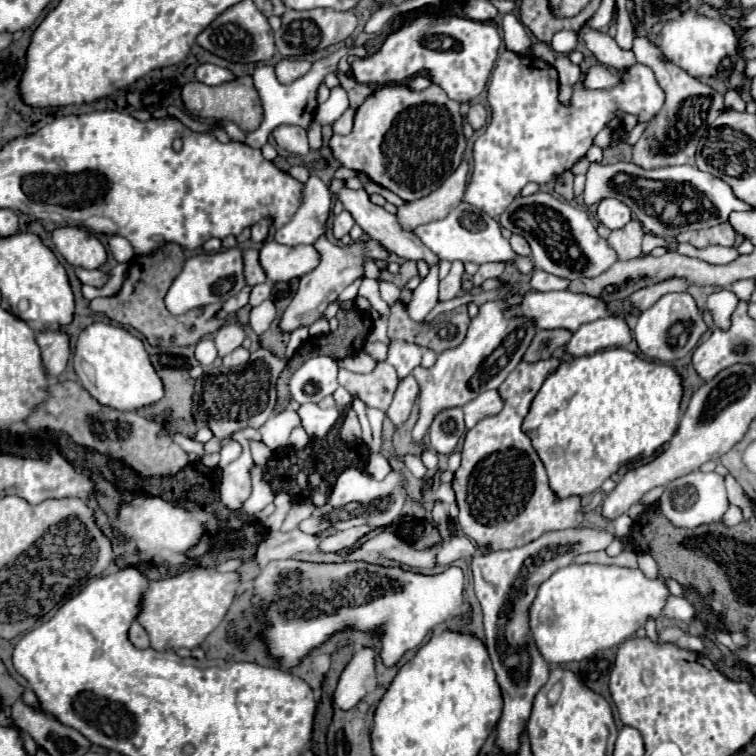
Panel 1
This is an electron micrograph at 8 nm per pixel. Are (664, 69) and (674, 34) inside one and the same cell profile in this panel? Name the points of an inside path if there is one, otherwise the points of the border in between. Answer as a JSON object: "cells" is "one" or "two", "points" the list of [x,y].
{"cells":"two","points":[[657,43],[662,49],[664,56],[670,62],[680,66],[682,70],[688,72],[696,80],[706,82]]}

